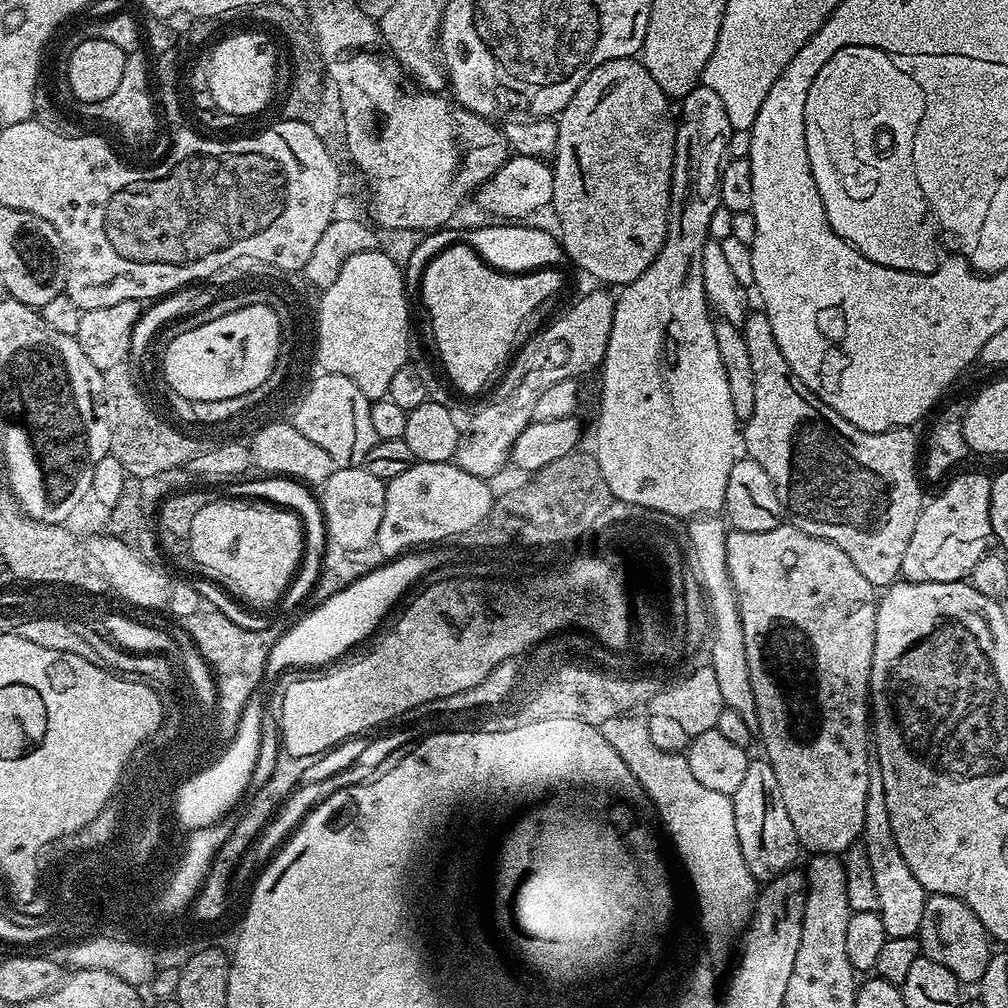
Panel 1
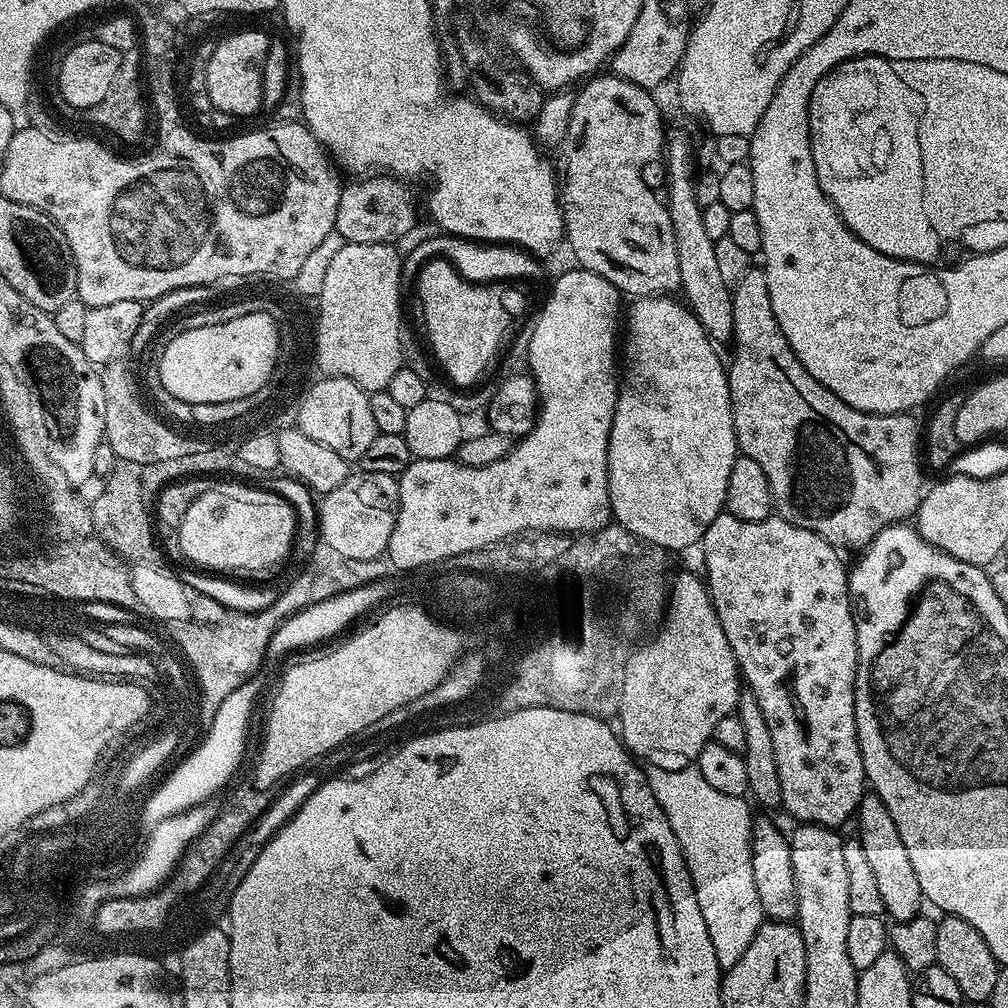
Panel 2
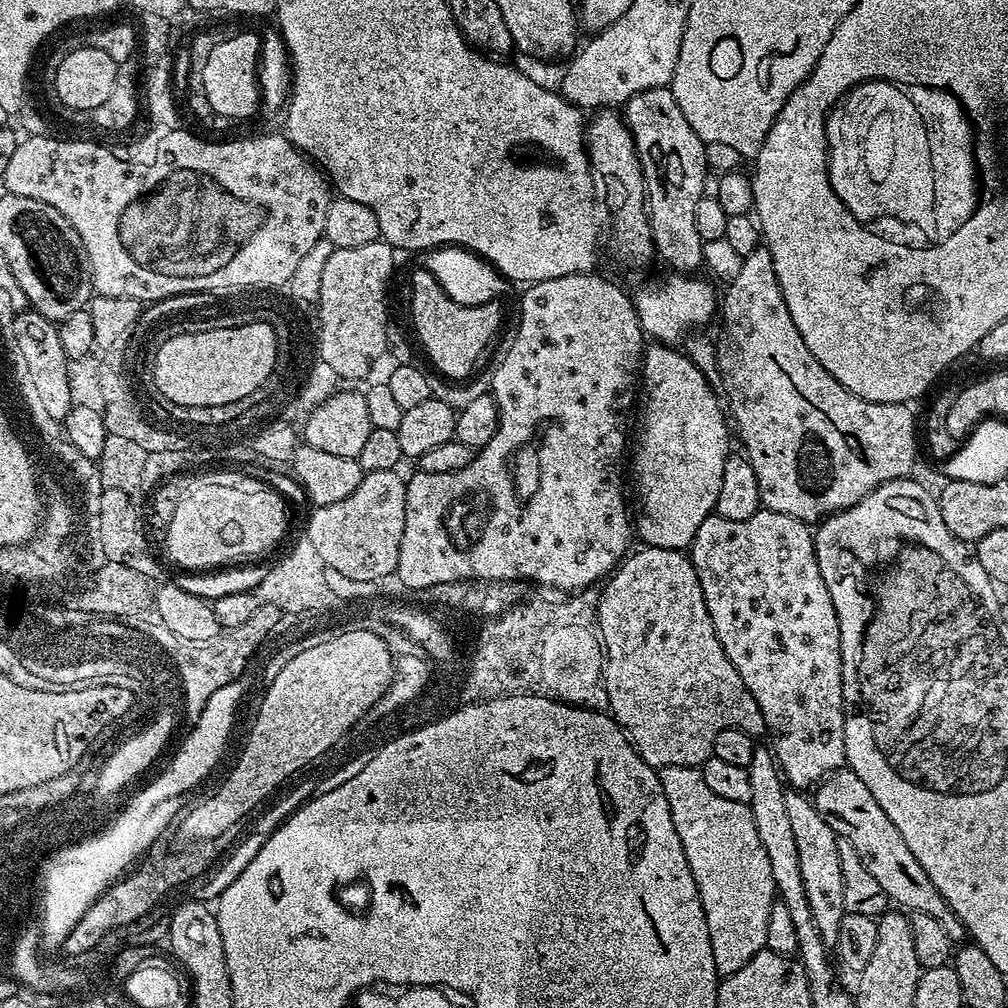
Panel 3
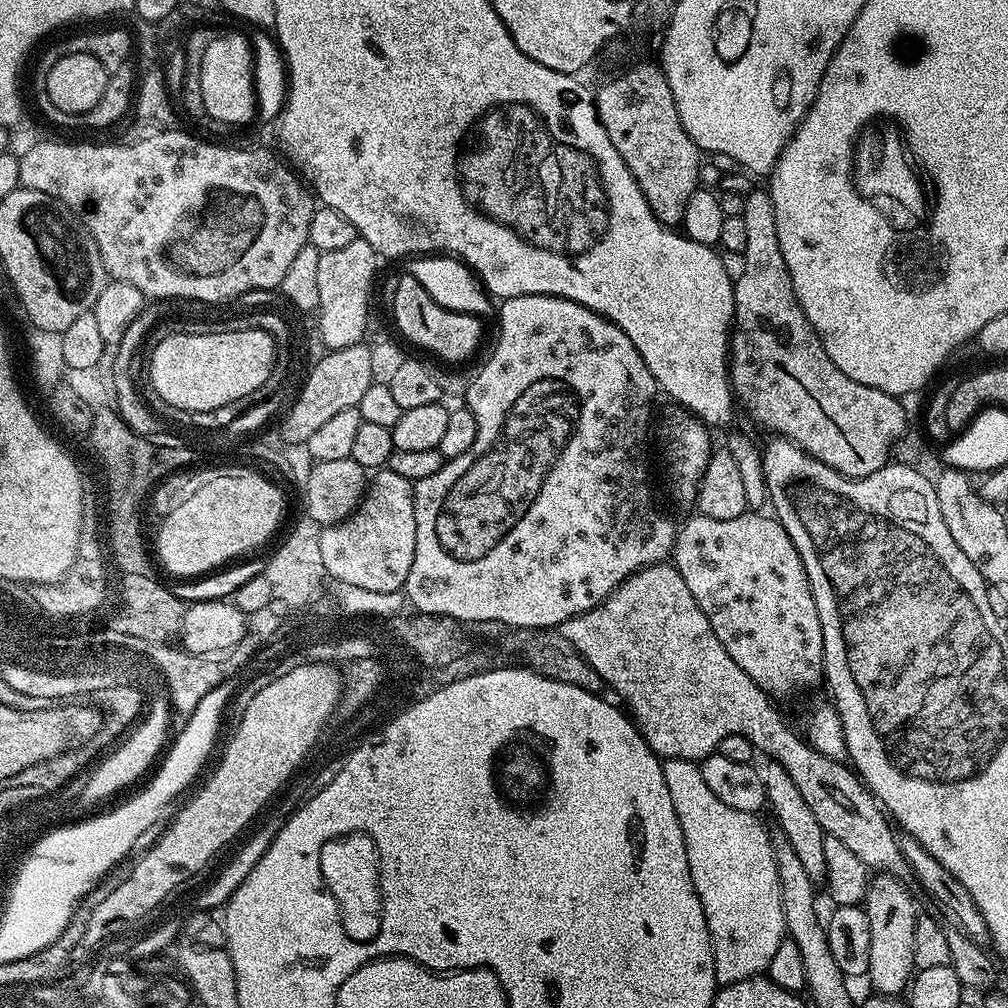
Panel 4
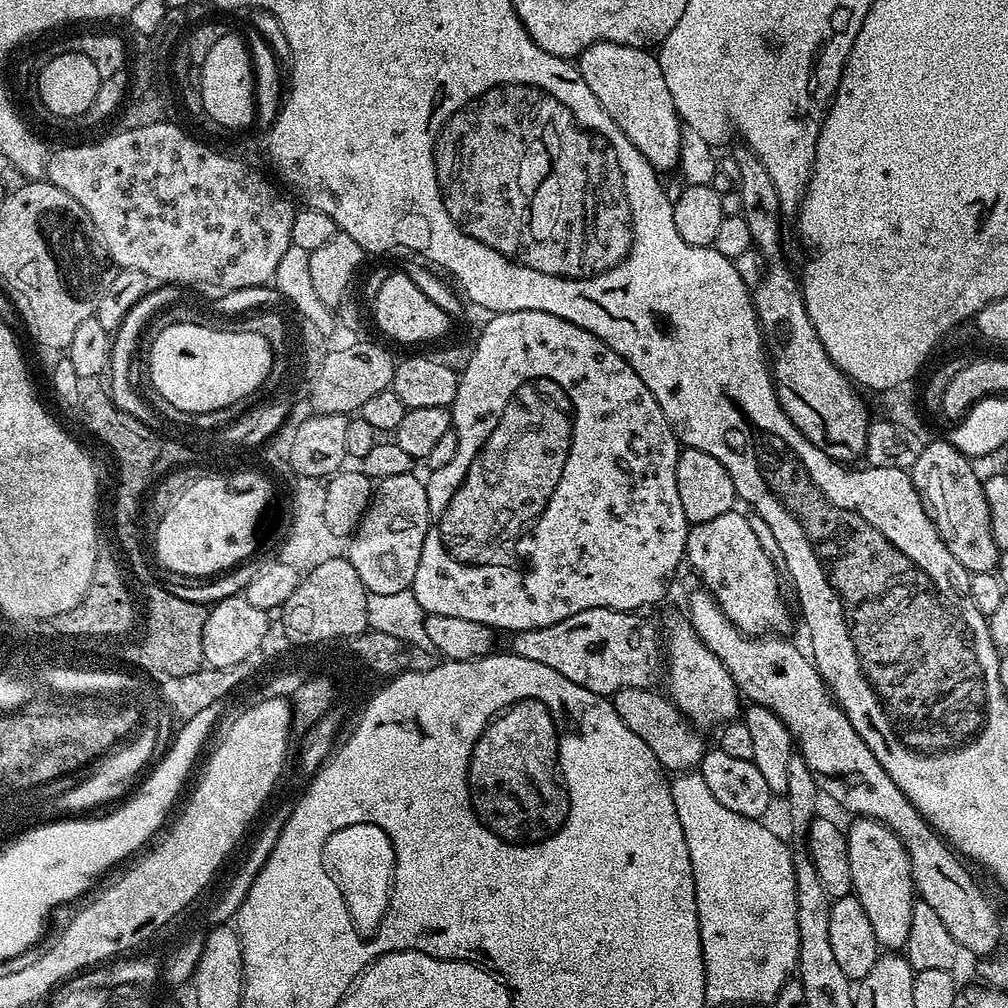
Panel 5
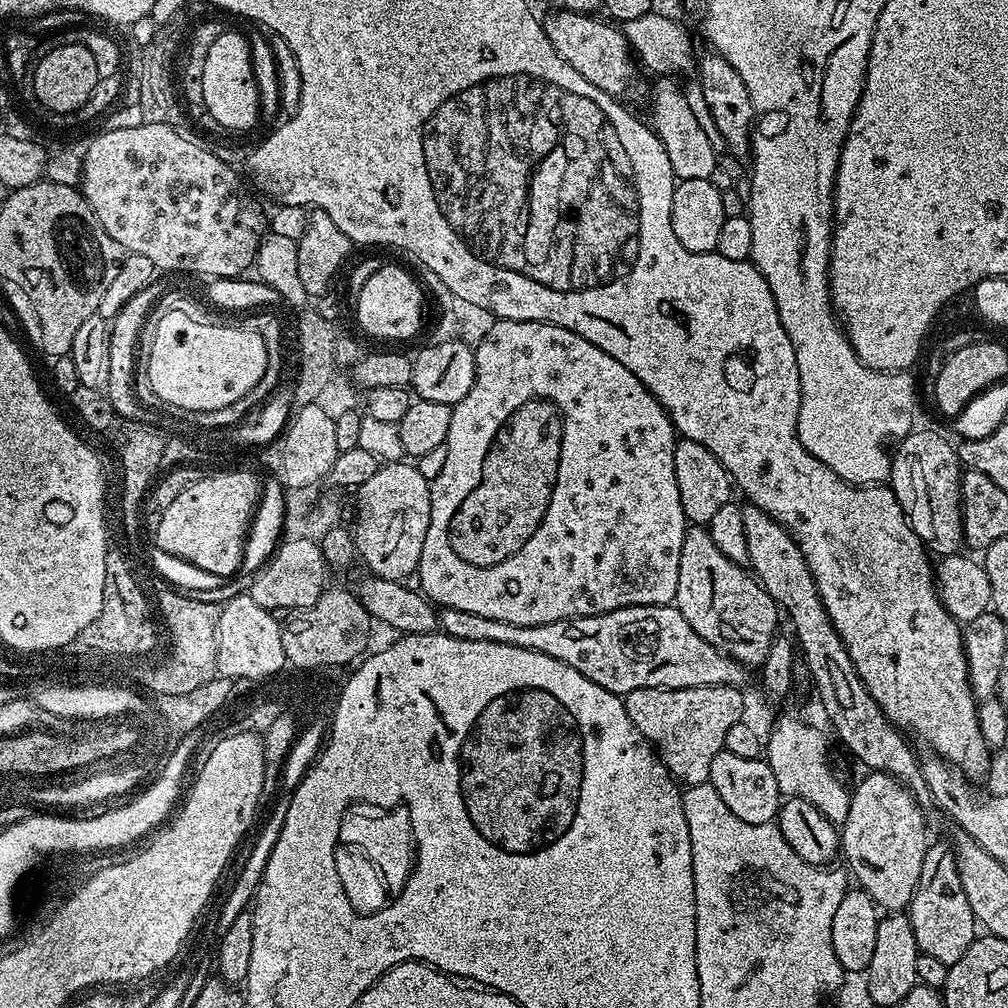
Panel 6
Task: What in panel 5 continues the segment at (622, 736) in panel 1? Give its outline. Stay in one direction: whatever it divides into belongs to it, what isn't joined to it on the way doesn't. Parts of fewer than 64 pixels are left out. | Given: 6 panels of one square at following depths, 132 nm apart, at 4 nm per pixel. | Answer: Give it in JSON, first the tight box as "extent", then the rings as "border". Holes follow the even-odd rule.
{"extent":[671,770,800,1005],"border":[[[698,770],[682,772],[671,777],[674,810],[678,810],[678,822],[682,822],[682,834],[686,834],[686,846],[690,850],[690,866],[694,870],[694,894],[698,910],[698,926],[702,942],[702,958],[706,974],[706,1001],[709,1005],[720,1004],[725,1000],[728,1004],[764,1004],[771,1005],[782,986],[790,979],[798,968],[798,948],[800,946],[800,911],[798,910],[799,892],[796,890],[796,867],[792,861],[792,849],[780,836],[775,836],[760,820],[751,820],[742,814],[734,814],[734,810],[726,810],[714,793],[706,787],[706,778]]]}

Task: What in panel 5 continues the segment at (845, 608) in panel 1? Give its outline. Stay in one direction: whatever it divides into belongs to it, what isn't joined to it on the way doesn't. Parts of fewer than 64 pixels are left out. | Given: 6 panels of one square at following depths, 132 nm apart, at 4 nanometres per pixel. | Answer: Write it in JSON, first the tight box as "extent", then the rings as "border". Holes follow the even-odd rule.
{"extent":[684,510,792,636],"border":[[[733,510],[710,518],[710,522],[691,525],[684,555],[686,564],[700,575],[704,583],[701,585],[716,599],[726,618],[730,618],[738,630],[748,636],[787,633],[792,616],[780,589],[781,573],[776,572],[769,555],[762,550],[744,512]]]}

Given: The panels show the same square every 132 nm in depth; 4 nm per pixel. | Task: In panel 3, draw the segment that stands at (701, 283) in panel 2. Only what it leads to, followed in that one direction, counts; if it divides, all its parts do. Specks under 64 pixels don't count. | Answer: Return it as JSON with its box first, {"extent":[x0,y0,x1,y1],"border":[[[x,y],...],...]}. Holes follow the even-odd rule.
{"extent":[622,87,710,274],"border":[[[671,87],[642,90],[642,94],[634,94],[622,105],[622,115],[636,143],[636,153],[640,159],[640,169],[644,175],[644,191],[648,221],[652,231],[652,246],[657,257],[660,256],[672,267],[676,274],[696,274],[704,268],[704,240],[698,238],[696,229],[696,208],[698,202],[706,195],[704,183],[710,180],[710,169],[706,160],[705,143],[698,134],[694,134],[694,126],[686,122],[686,114],[682,114],[682,106],[674,98]]]}

